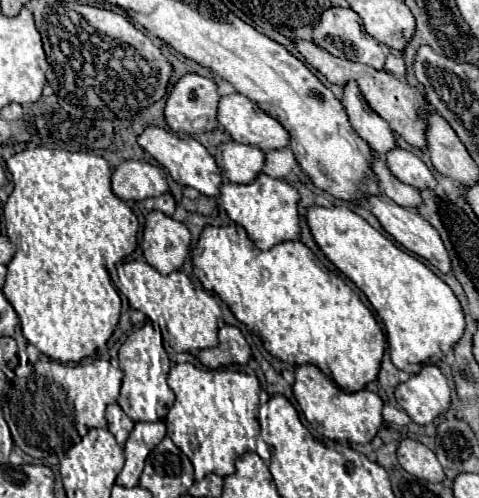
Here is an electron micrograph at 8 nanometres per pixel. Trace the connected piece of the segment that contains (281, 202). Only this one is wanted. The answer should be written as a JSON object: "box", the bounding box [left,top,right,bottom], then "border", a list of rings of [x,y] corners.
{"box":[220,174,300,250],"border":[[[260,174],[250,184],[232,184],[224,182],[220,188],[220,206],[228,216],[246,228],[248,236],[260,250],[270,250],[272,246],[288,240],[300,238],[300,216],[298,216],[300,192],[290,186],[286,180],[276,180],[266,174]]]}

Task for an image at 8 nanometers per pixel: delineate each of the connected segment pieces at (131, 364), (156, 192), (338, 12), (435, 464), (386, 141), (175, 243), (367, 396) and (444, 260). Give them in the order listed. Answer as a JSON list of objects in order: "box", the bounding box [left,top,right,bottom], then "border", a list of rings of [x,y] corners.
[{"box":[118,320,174,422],"border":[[[148,320],[142,328],[134,330],[120,346],[120,368],[124,372],[118,404],[136,422],[156,422],[164,420],[168,406],[174,402],[174,394],[166,384],[170,370],[170,360],[164,350],[160,327]]]},{"box":[112,160,166,202],"border":[[[124,160],[112,174],[112,192],[126,202],[160,196],[166,190],[166,170],[158,164]]]},{"box":[314,8,386,70],"border":[[[328,8],[320,16],[320,22],[314,26],[314,42],[336,58],[366,64],[372,66],[374,70],[384,70],[384,60],[386,60],[384,48],[364,30],[360,16],[350,8]]]},{"box":[398,438,446,482],"border":[[[410,438],[400,440],[398,462],[408,474],[416,478],[422,478],[428,482],[442,482],[446,478],[436,454],[430,448],[426,448],[422,442],[416,442]]]},{"box":[342,82,394,154],"border":[[[348,82],[344,86],[344,96],[342,96],[342,104],[348,112],[350,124],[356,130],[356,134],[368,142],[368,146],[378,152],[378,154],[386,154],[388,150],[394,148],[394,134],[388,126],[386,120],[382,120],[364,100],[364,96],[360,94],[360,88],[356,82]]]},{"box":[142,210,190,274],"border":[[[154,210],[146,216],[142,250],[146,262],[160,274],[180,270],[190,246],[190,232],[182,222]]]},{"box":[294,364,382,444],"border":[[[306,364],[296,368],[296,382],[294,382],[294,396],[302,408],[302,414],[312,424],[312,428],[330,440],[348,440],[352,444],[366,444],[370,442],[382,422],[382,398],[370,390],[360,392],[344,392],[340,390],[326,374],[322,374],[316,366]]]},{"box":[366,194,450,274],"border":[[[374,194],[374,196],[368,196],[366,202],[370,204],[370,212],[378,218],[378,222],[382,224],[382,228],[396,240],[400,242],[406,250],[418,254],[420,258],[428,260],[430,264],[434,264],[440,272],[444,274],[450,274],[450,258],[446,254],[446,248],[438,236],[438,232],[414,210],[414,208],[404,208],[404,206],[398,206],[396,202],[392,202],[388,196],[380,196],[380,194]]]}]

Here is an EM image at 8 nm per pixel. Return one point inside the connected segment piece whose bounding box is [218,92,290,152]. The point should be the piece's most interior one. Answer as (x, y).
(243, 120)

